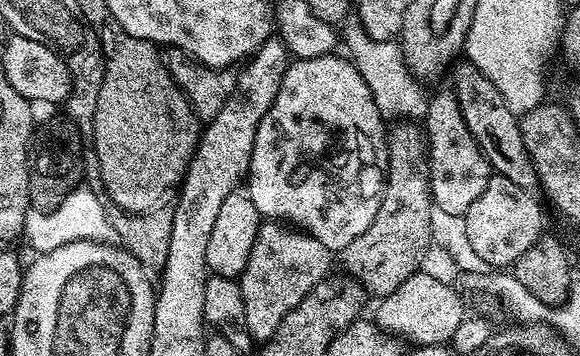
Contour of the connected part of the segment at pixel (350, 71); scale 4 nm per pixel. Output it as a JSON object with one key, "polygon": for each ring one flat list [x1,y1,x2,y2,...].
{"polygon":[[334,53,323,57,310,59,293,59,285,71,283,81,279,85,279,93,275,93,275,101,271,109,259,121,259,129,255,133,255,149,251,153,251,165,247,176,247,194,255,209,266,220,284,221,294,228,309,232,315,236,330,252,340,252,341,248,351,245,371,221,375,221,375,213,379,213,379,201,385,188,385,170,389,168,389,144,387,142,387,123,376,107,372,91,360,76,359,69,348,58,340,59,340,54]]}

